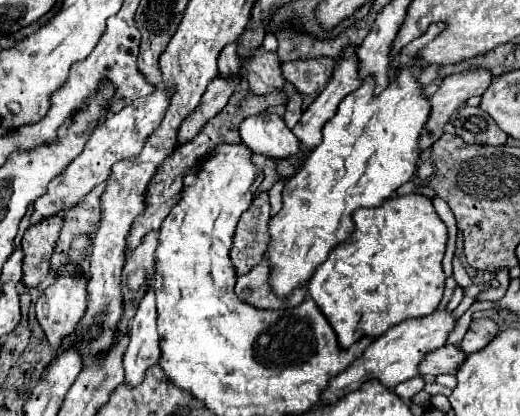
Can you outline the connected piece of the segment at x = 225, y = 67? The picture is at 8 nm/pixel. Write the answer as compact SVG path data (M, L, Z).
M229 44L223 48L223 54L219 56L219 74L227 74L227 78L231 78L231 74L239 74L241 70L241 62L237 56L237 44Z

